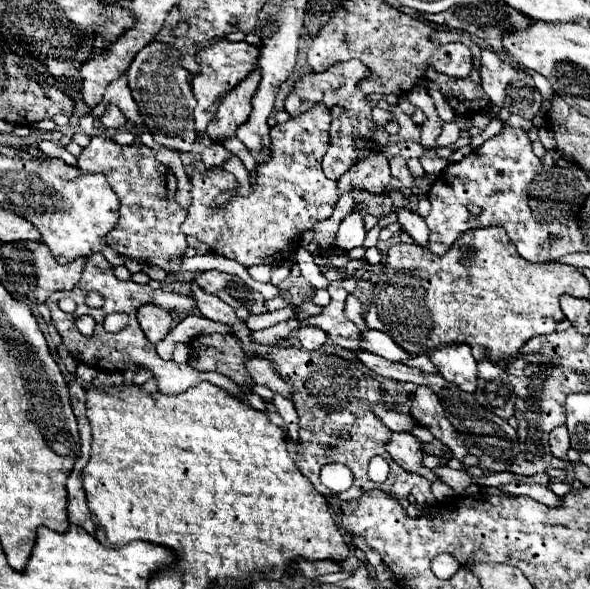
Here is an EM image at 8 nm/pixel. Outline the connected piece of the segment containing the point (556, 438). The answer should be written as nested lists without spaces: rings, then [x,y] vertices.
[[[564,425],[550,431],[550,449],[554,457],[566,459],[566,451],[570,449],[570,439],[568,439],[568,431]]]

